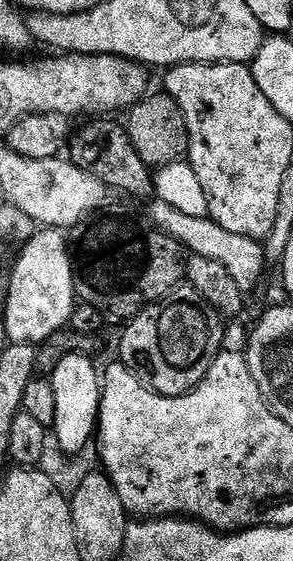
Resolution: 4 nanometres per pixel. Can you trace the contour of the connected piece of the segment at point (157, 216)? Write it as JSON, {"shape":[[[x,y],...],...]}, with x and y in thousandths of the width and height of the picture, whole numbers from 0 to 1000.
{"shape":[[[549,357],[515,358],[512,364],[512,389],[526,394],[522,401],[556,417],[587,421],[614,437],[635,440],[652,455],[710,456],[710,463],[737,463],[737,471],[765,471],[765,478],[778,478],[778,485],[788,487],[792,499],[819,506],[829,520],[857,520],[853,517],[874,515],[891,506],[915,469],[908,447],[884,426],[805,421],[805,414],[778,414],[778,406],[751,406],[751,399],[737,399],[710,385],[700,389],[638,385],[604,371],[587,371],[587,364]]]}

